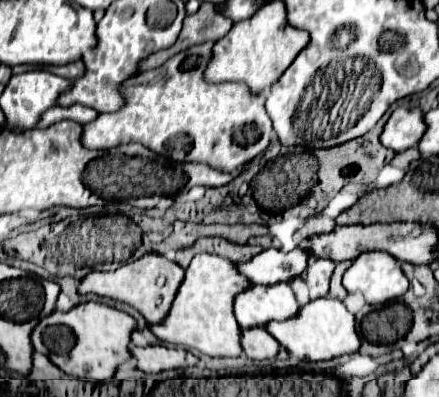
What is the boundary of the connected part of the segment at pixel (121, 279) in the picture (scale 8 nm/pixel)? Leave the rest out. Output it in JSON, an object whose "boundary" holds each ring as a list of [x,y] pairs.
{"boundary":[[[152,253],[152,255],[144,255],[142,259],[138,259],[134,263],[122,265],[114,273],[112,271],[90,273],[80,283],[78,291],[82,295],[94,293],[100,297],[110,297],[110,299],[118,299],[122,303],[128,303],[134,309],[138,309],[146,317],[148,323],[156,325],[156,323],[162,323],[166,319],[166,313],[170,311],[170,305],[174,301],[174,293],[178,291],[178,285],[182,285],[182,277],[184,277],[184,269],[178,263],[168,261],[162,255]]]}

